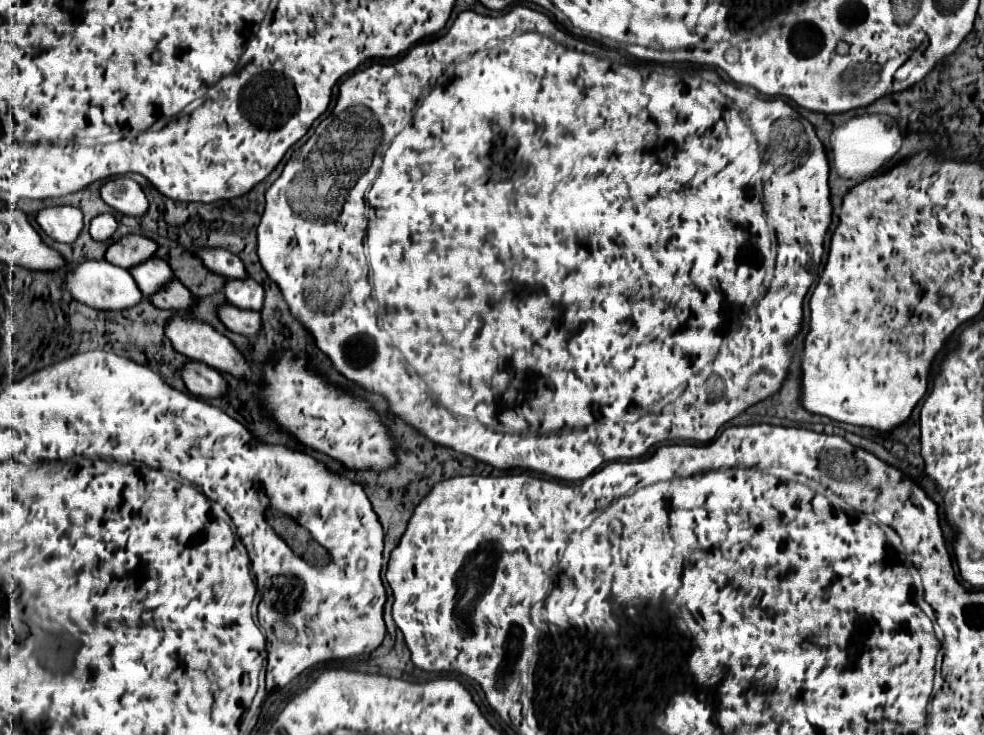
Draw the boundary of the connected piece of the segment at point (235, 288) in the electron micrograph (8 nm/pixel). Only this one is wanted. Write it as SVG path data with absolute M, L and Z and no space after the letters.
M253 278L227 280L225 296L227 296L227 302L237 308L247 308L247 310L259 312L263 306L263 286L257 284Z

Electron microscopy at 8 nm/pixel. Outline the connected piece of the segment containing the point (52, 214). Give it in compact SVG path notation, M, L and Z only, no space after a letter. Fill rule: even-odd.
M49 206L35 214L41 230L57 242L73 242L83 228L83 212L75 206Z

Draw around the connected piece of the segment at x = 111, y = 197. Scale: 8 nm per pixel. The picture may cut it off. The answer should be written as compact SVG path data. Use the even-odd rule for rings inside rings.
M131 178L107 180L101 186L101 198L115 210L129 216L143 216L149 208L149 202L141 186Z

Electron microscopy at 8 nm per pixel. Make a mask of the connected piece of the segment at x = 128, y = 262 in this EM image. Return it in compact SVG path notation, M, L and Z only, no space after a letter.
M127 234L121 240L109 244L105 252L105 260L117 264L121 268L131 268L147 258L151 258L157 250L157 242L143 234Z

